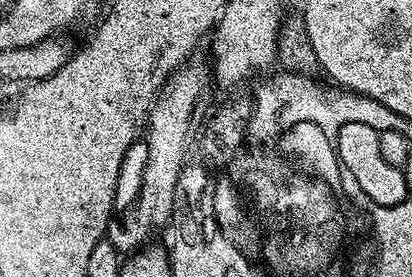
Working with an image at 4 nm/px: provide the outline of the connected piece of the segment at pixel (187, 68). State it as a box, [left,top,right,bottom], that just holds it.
[108,59,212,254]

